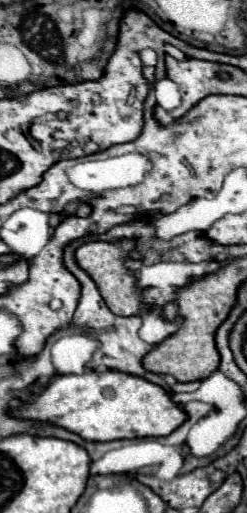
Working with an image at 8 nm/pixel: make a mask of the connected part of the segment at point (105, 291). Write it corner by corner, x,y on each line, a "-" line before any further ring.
93,241
93,243
85,243
75,251
77,263
93,277
93,281
97,283
107,307
115,313
115,315
137,315
141,309
141,299
133,293
137,289
137,281
135,277
123,267
125,257
131,253
133,249
133,241
119,241
115,245
111,243
103,243
103,241

